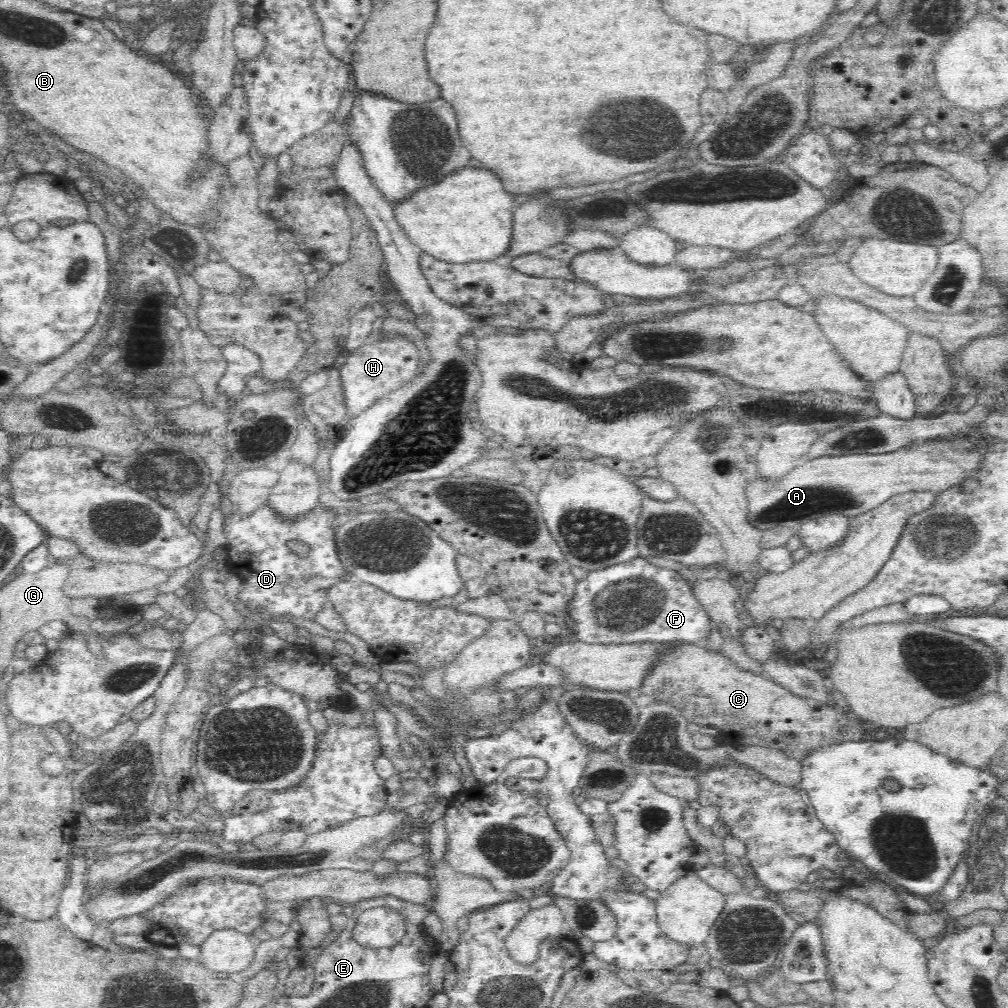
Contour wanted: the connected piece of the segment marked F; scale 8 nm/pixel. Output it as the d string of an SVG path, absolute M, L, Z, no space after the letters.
M640 556L608 568L588 571L586 578L575 585L567 616L570 617L568 621L572 621L576 642L601 646L648 642L674 644L676 641L699 644L708 641L710 631L710 619L693 596L689 582L676 571L656 567Z

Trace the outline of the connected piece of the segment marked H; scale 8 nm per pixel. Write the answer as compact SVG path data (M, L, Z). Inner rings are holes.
M404 335L394 336L390 340L366 342L360 348L348 352L346 361L338 368L346 405L346 416L342 425L349 423L363 410L369 409L380 398L386 398L388 394L402 390L407 382L418 376L422 370L421 366L420 351L414 347L412 339Z

